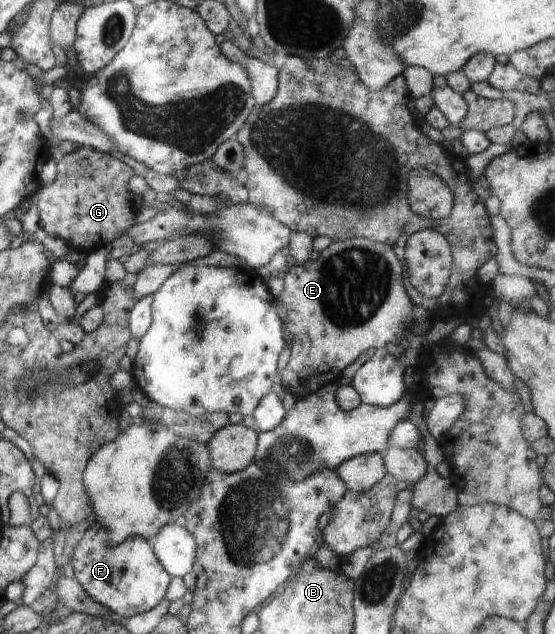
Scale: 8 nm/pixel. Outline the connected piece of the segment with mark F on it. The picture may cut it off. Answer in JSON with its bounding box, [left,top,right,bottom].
[69,520,172,618]

